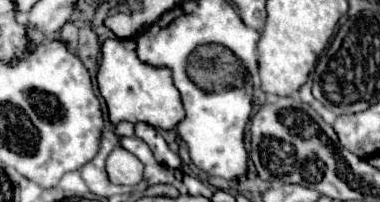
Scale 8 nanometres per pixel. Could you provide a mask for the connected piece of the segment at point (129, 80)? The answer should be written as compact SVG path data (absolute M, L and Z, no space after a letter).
M133 39L103 41L97 81L99 81L99 91L107 101L109 119L113 125L117 125L119 121L131 121L131 123L143 121L153 127L171 131L177 129L177 125L185 117L181 95L173 85L171 71L167 67L153 67L139 61Z

